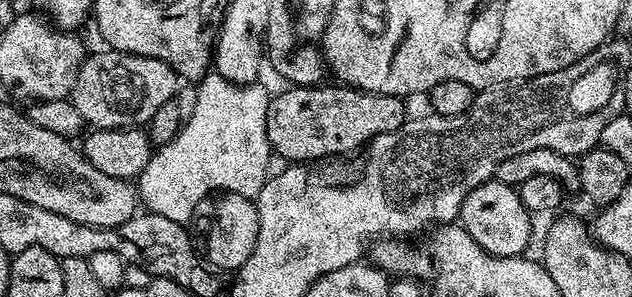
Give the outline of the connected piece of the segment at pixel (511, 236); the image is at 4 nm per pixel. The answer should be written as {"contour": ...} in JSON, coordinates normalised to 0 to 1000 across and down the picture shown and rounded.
{"contour":[[[785,596],[772,616],[748,630],[729,680],[728,761],[766,845],[783,865],[820,869],[832,855],[837,801],[843,791],[845,741],[824,684],[823,653],[810,626],[788,609]]]}

